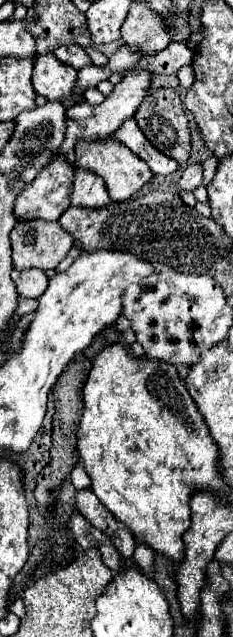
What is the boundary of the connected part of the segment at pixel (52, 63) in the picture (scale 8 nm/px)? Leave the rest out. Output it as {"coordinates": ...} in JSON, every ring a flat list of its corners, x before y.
{"coordinates":[[53,52,49,54,37,54,33,58,33,86,35,92,45,96,47,100,59,100,65,102,71,98,71,90,77,80,77,70,71,66,65,66,63,62,57,62,53,58]]}

